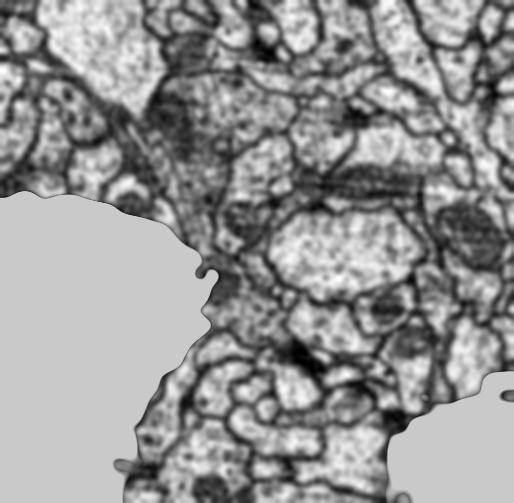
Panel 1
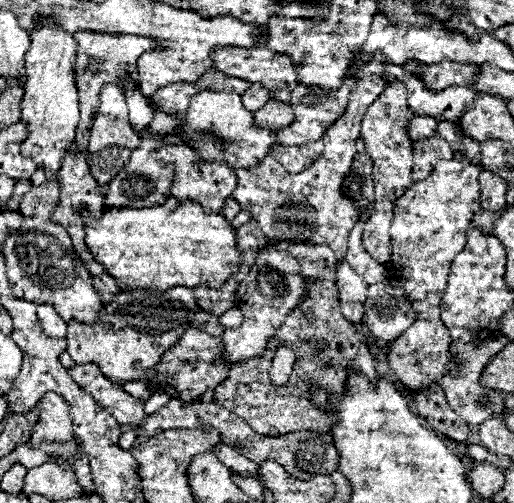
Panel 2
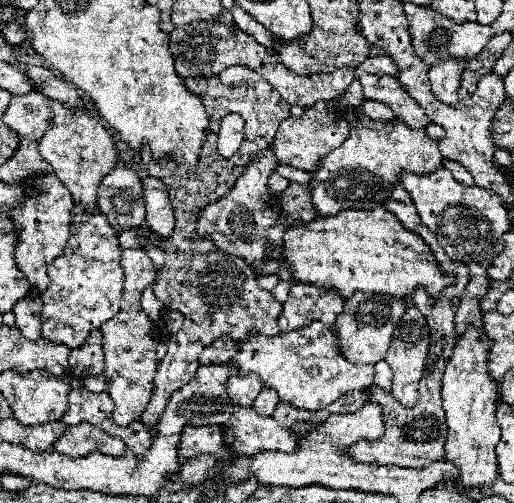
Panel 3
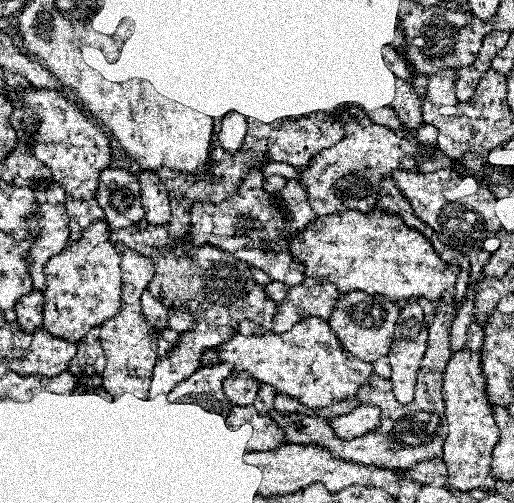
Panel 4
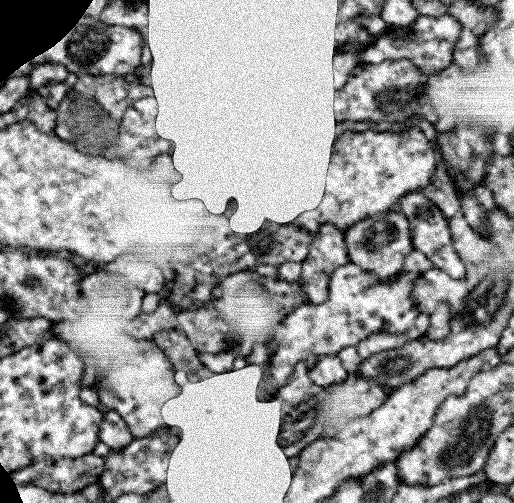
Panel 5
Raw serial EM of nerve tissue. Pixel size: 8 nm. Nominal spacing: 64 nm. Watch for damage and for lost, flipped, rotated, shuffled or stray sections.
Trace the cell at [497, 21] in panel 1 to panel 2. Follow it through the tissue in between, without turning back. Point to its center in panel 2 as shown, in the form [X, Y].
[11, 481]

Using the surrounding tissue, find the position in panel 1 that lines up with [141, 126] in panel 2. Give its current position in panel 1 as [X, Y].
[379, 371]

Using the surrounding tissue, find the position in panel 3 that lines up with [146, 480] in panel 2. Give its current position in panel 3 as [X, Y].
[357, 18]

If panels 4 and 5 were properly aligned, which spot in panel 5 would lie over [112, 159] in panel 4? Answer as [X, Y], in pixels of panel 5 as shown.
[86, 268]

